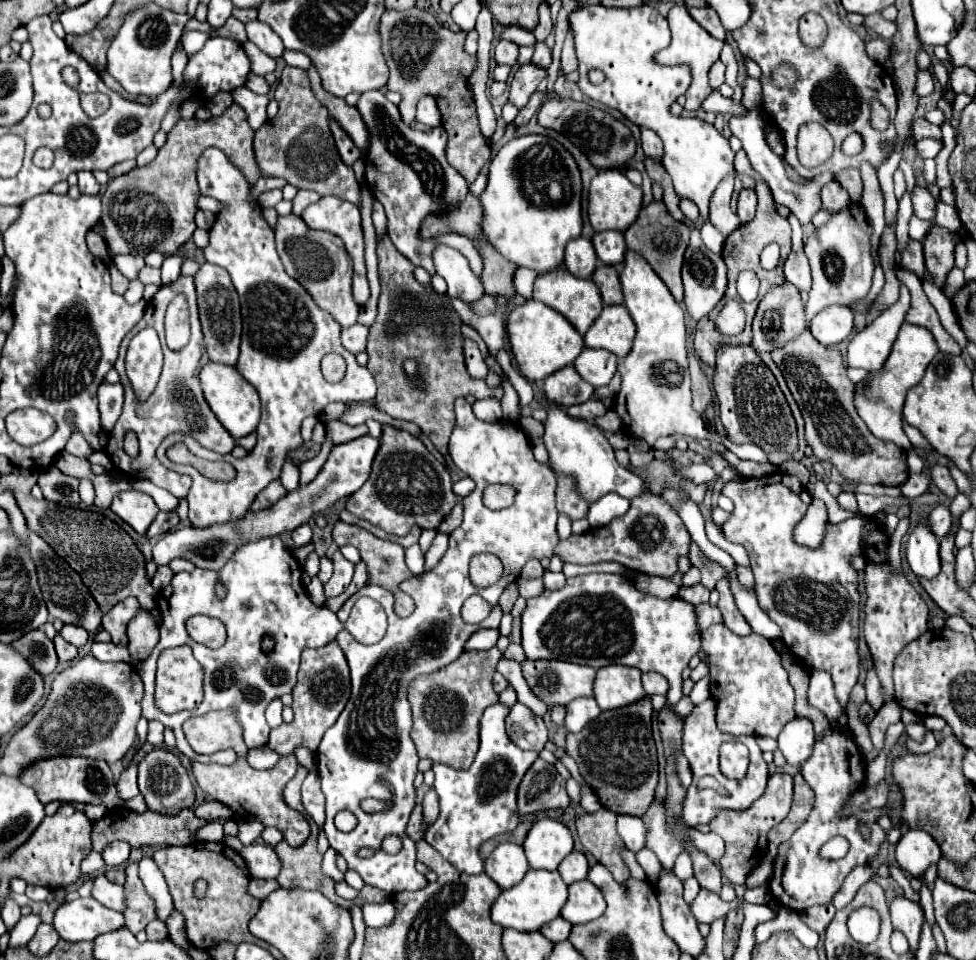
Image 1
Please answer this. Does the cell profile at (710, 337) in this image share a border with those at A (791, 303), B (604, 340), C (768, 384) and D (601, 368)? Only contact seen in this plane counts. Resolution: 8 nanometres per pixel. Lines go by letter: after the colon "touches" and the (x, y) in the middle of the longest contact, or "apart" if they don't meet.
A: touches (751, 324)
B: apart
C: touches (729, 345)
D: apart

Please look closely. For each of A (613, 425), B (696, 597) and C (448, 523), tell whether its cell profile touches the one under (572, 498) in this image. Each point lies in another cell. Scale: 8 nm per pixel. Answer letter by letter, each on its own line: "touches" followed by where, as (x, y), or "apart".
A: apart
B: apart
C: apart

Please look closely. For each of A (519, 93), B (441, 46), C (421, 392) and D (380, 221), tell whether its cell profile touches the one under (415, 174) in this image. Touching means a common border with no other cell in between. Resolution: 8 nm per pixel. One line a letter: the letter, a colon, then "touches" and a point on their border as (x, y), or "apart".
A: apart
B: touches (460, 174)
C: touches (399, 250)
D: touches (384, 212)

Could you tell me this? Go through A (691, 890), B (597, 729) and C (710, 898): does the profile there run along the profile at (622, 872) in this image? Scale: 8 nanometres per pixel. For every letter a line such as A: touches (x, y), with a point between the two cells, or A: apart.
A: apart
B: touches (610, 809)
C: apart

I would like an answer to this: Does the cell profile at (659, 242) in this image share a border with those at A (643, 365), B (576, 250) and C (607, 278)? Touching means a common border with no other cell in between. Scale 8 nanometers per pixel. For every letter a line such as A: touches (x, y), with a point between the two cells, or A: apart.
A: touches (657, 275)
B: apart
C: apart

